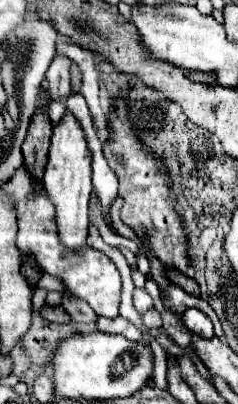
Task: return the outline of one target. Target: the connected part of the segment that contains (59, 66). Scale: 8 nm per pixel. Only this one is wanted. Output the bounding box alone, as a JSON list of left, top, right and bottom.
[47,55,71,99]

